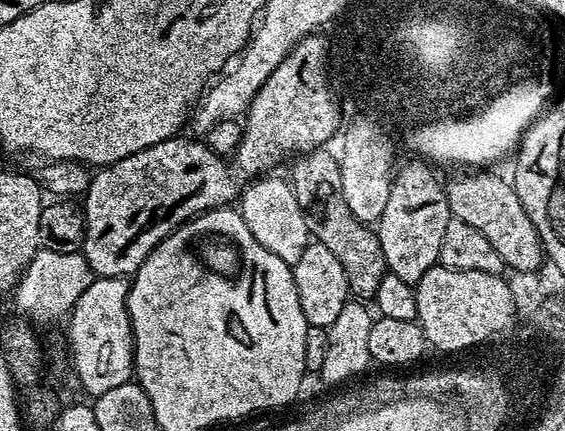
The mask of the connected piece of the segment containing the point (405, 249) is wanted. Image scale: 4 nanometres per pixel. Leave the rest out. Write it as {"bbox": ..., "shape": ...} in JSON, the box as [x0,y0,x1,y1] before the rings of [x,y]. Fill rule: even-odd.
{"bbox":[376,158,452,285],"shape":[[[422,158],[407,160],[407,164],[403,168],[401,165],[392,177],[388,202],[384,205],[384,214],[376,225],[376,233],[388,271],[396,274],[396,278],[404,278],[404,282],[415,285],[420,282],[420,278],[424,278],[424,274],[428,274],[430,268],[438,264],[440,242],[444,242],[444,230],[448,230],[448,222],[452,217],[443,181],[438,181],[437,174],[433,172],[435,169]]]}

